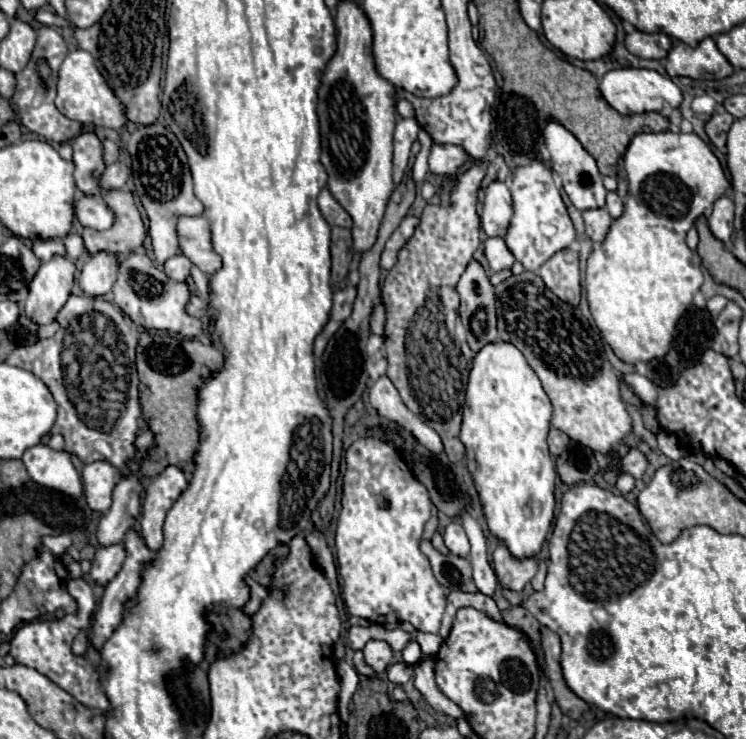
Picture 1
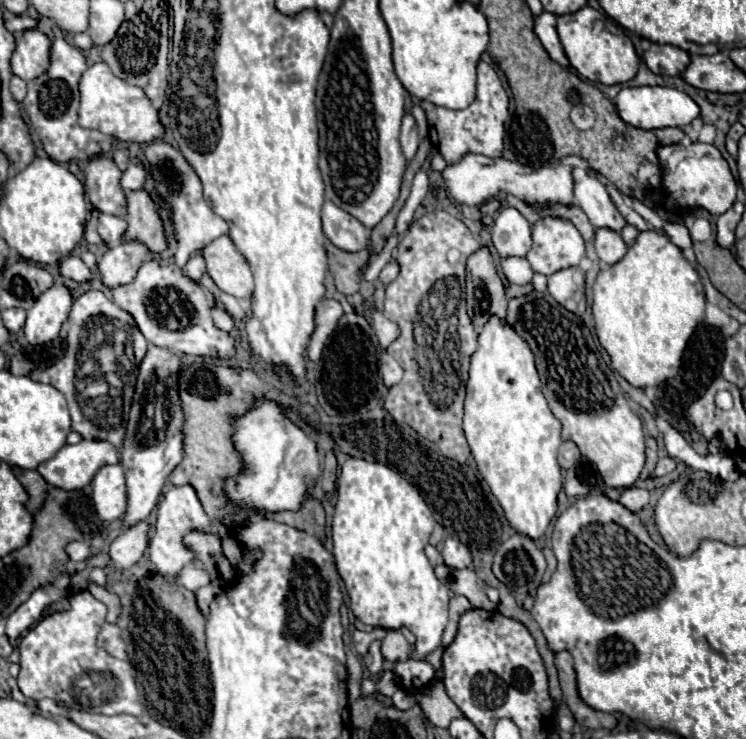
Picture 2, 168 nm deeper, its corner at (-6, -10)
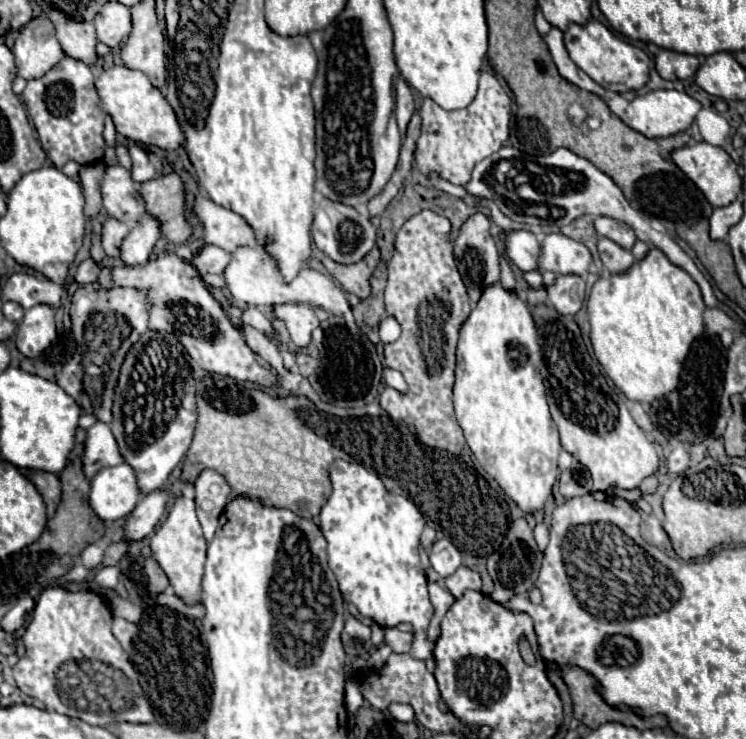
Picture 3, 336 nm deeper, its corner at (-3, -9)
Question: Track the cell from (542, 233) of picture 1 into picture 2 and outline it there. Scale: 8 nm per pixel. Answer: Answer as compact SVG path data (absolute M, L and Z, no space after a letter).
M544 218L536 222L532 240L532 252L526 258L534 272L550 276L558 270L578 266L584 258L584 240L566 220Z

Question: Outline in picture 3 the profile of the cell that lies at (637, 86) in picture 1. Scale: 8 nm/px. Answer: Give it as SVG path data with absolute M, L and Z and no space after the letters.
M661 89L661 91L649 91L645 95L637 95L633 101L629 101L621 119L631 129L635 129L647 137L669 137L679 131L685 131L693 123L699 109L701 109L701 103L695 101L693 97L689 97L687 93L675 91L675 89L671 89L671 91Z

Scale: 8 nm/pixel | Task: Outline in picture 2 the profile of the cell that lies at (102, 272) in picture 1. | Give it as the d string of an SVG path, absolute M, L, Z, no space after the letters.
M122 240L110 248L98 262L100 278L108 288L128 284L134 280L138 268L146 262L148 248L138 240Z

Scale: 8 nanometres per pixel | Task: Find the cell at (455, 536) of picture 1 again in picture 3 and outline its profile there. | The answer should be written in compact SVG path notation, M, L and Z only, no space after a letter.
M449 537L437 539L433 543L429 559L431 559L431 567L441 577L449 577L457 567L461 567L461 553L457 551L457 547L451 543Z

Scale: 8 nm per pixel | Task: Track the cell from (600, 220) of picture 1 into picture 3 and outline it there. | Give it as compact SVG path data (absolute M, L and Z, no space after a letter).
M599 239L597 249L599 249L601 263L603 263L611 273L621 273L621 271L625 271L625 269L635 261L635 257L631 255L631 251L623 249L621 245L613 243L611 239Z

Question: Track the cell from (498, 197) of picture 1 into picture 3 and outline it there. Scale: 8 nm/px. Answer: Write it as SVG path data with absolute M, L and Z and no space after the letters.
M523 229L505 231L505 255L521 271L537 269L539 249L541 249L541 245L533 233L523 231Z

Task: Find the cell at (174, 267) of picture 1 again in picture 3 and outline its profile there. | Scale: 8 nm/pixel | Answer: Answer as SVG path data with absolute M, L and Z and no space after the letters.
M205 245L201 249L201 253L197 253L191 261L191 265L199 271L201 277L205 277L207 273L221 273L229 263L229 253L213 247L213 245Z

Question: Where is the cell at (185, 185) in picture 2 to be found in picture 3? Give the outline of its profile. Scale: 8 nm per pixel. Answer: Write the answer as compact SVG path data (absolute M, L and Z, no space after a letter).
M203 193L193 199L193 215L203 223L203 241L217 245L225 251L233 251L239 245L257 247L251 227L233 211L215 205Z

